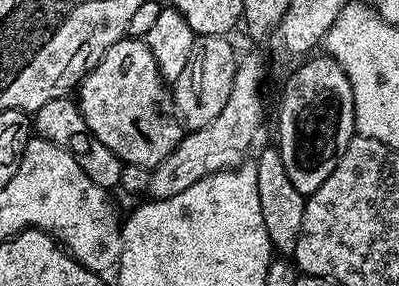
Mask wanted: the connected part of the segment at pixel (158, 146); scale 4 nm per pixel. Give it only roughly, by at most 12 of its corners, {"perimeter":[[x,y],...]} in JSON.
{"perimeter":[[125,36],[83,77],[90,137],[154,168],[183,139],[172,87]]}

